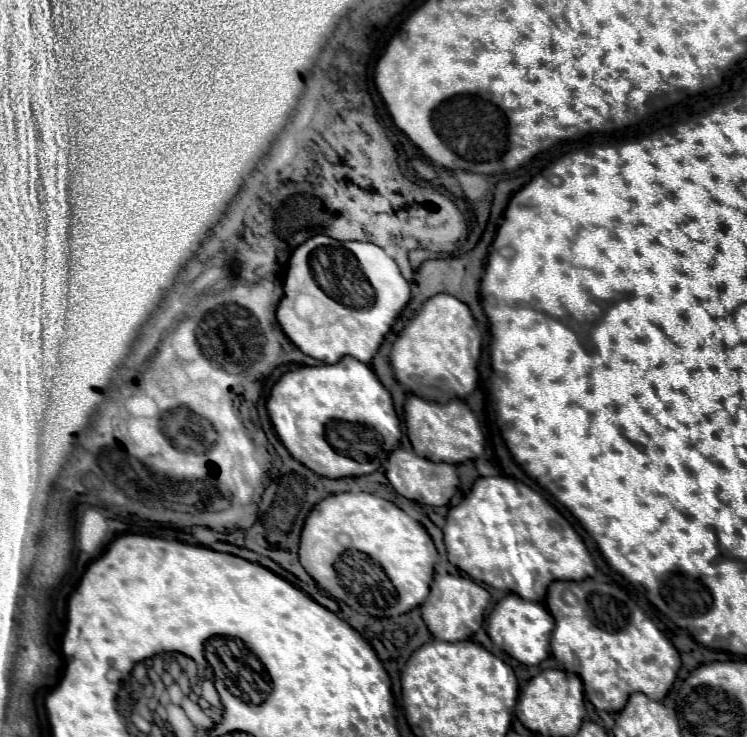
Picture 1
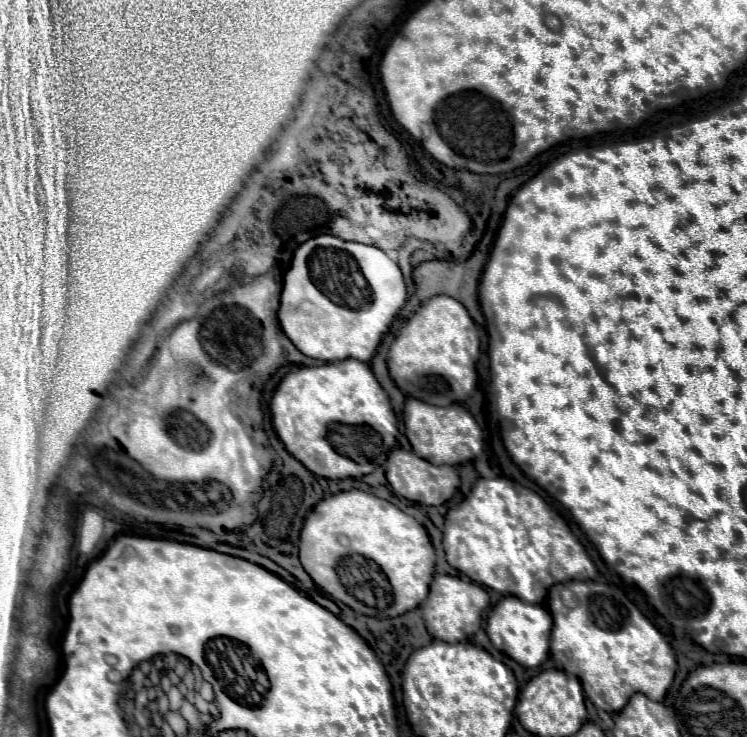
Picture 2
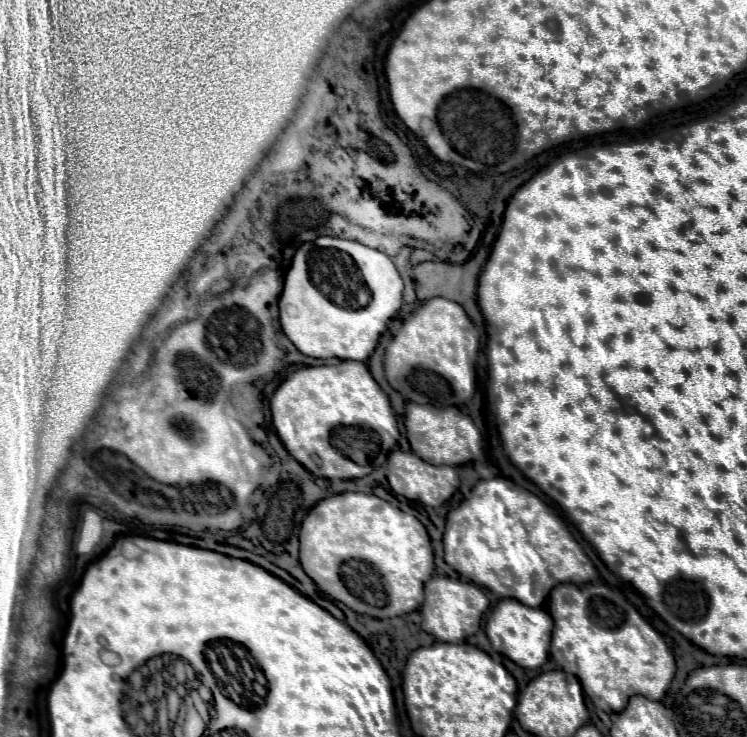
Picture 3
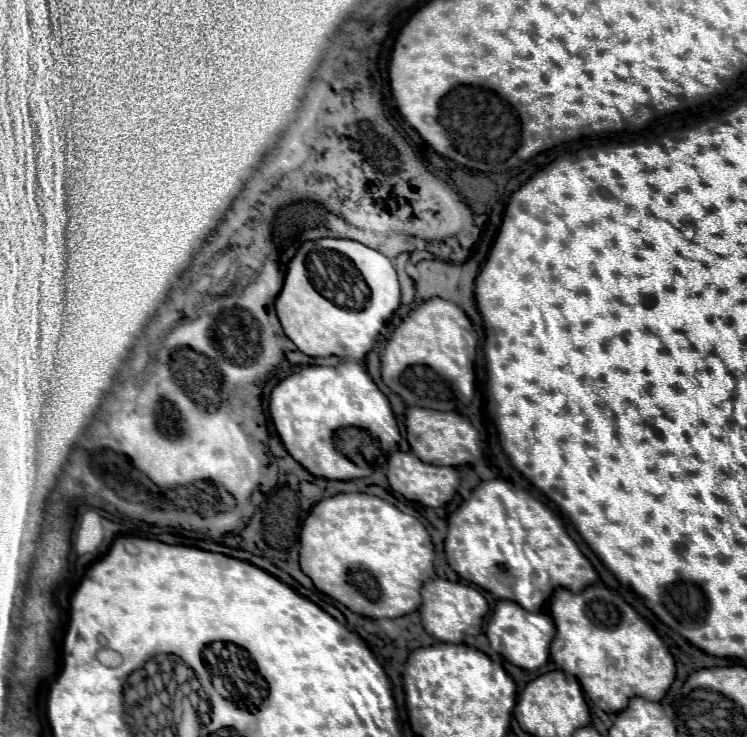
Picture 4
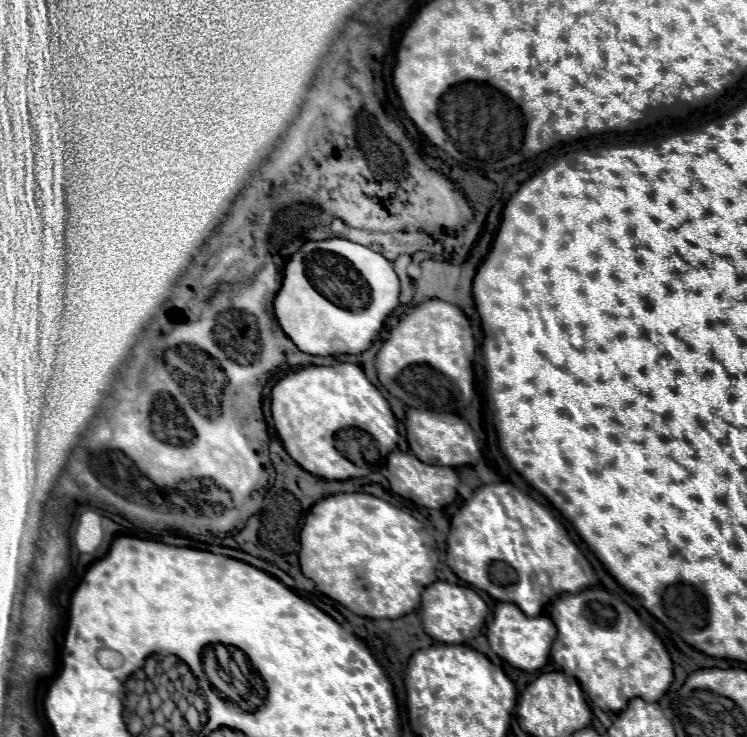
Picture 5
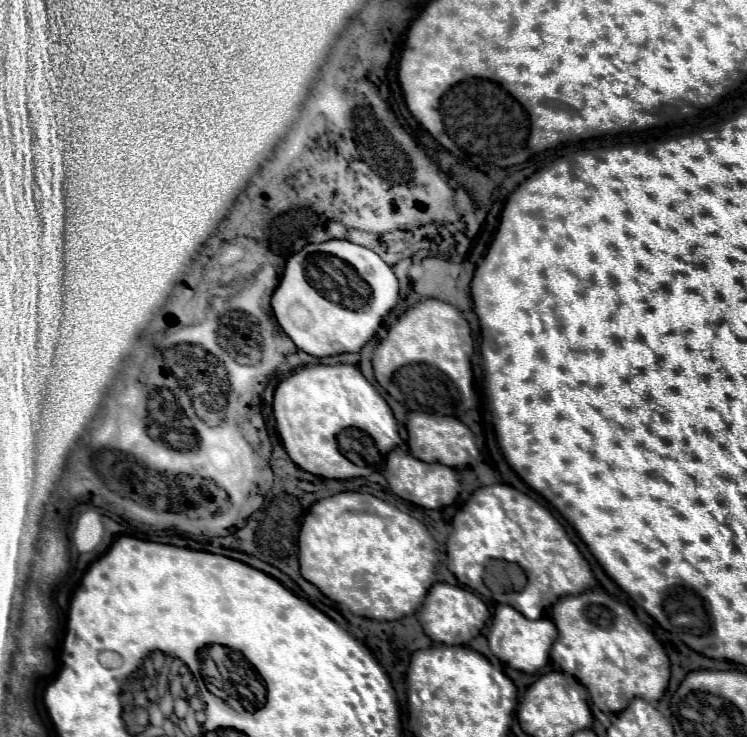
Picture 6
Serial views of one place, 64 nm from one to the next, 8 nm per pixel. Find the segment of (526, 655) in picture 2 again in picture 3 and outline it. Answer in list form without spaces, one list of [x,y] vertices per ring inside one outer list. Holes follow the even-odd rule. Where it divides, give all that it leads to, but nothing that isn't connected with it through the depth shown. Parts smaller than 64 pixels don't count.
[[[504,598],[498,602],[488,616],[486,634],[496,652],[508,656],[522,668],[540,668],[548,658],[550,648],[550,634],[552,634],[552,617],[542,608],[530,608],[514,598]]]

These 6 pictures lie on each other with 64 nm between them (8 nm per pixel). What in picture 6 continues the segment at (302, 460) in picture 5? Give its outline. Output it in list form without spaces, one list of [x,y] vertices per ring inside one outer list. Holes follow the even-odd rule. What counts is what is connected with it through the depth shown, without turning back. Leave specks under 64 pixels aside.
[[[316,364],[296,370],[274,390],[272,410],[276,418],[276,430],[288,456],[302,470],[320,478],[346,480],[356,476],[368,476],[370,472],[368,468],[352,464],[338,452],[336,434],[344,428],[360,428],[370,434],[382,454],[388,454],[402,442],[390,406],[378,394],[378,390],[362,376],[358,366],[352,364]]]

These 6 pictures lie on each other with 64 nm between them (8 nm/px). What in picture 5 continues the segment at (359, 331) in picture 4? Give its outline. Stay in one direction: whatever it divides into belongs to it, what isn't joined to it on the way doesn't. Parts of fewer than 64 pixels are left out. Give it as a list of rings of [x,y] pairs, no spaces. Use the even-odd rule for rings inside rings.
[[[330,238],[320,242],[306,242],[290,258],[284,274],[284,284],[274,298],[274,312],[282,330],[302,352],[312,356],[360,356],[370,348],[388,314],[400,304],[398,296],[400,282],[390,260],[362,244],[344,238]]]

